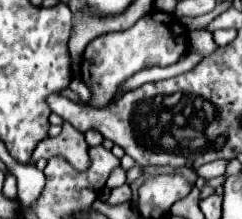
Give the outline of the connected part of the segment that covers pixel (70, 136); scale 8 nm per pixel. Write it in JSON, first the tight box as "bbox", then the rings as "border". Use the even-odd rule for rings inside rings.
{"bbox":[27,124,89,172],"border":[[[63,124],[63,130],[57,138],[45,138],[37,144],[37,148],[31,154],[31,160],[27,164],[35,164],[39,158],[63,158],[67,160],[75,170],[83,172],[89,168],[89,144],[85,142],[85,136],[75,130],[71,124]]]}

